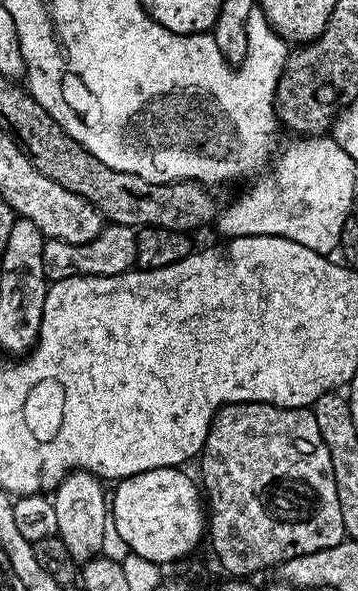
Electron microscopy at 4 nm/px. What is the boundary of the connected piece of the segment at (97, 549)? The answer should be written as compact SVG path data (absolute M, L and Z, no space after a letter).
M85 469L65 476L54 489L53 505L58 519L57 535L69 550L73 560L83 564L102 553L109 533L109 498L104 483Z

